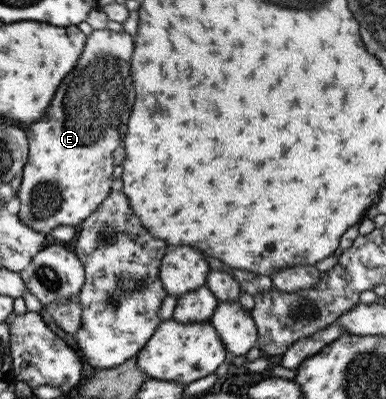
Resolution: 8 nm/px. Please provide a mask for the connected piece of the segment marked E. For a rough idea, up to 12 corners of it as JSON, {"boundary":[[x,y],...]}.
{"boundary":[[87,36],[30,123],[18,218],[51,234],[110,194],[133,36]]}

